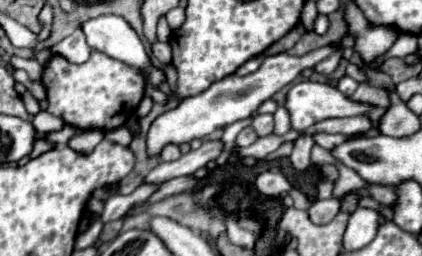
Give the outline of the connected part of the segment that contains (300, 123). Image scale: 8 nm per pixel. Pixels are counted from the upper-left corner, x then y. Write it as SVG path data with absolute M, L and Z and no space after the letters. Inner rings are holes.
M304 81L304 83L298 83L294 85L290 91L288 91L288 97L286 97L286 109L290 113L290 119L292 119L292 129L302 133L304 129L308 129L310 125L318 123L318 121L324 121L324 119L330 119L330 117L354 117L356 113L364 113L366 117L370 117L372 123L376 123L382 115L384 115L384 107L378 107L378 105L370 105L370 103L362 103L362 101L354 101L350 97L346 97L344 93L340 93L336 87L332 85L324 85L324 83L314 83L314 81Z

